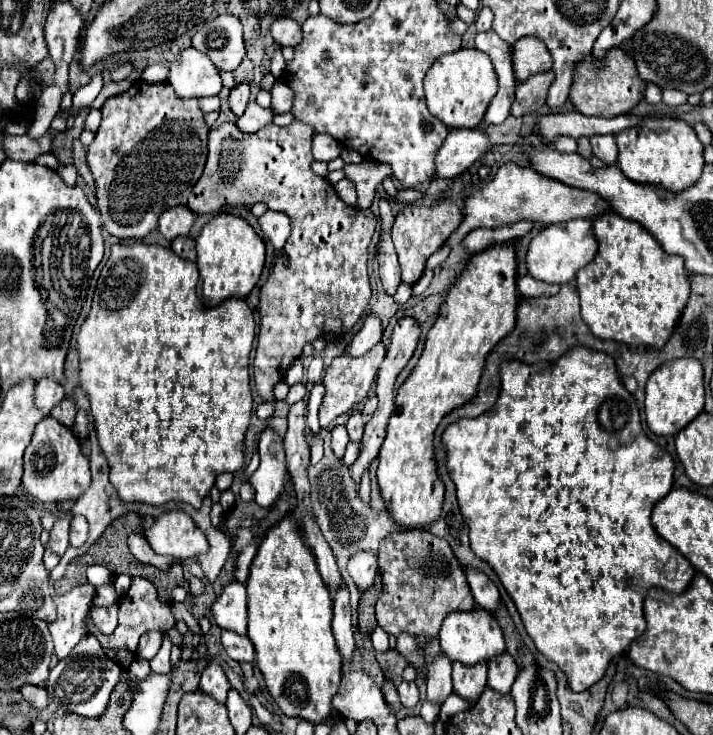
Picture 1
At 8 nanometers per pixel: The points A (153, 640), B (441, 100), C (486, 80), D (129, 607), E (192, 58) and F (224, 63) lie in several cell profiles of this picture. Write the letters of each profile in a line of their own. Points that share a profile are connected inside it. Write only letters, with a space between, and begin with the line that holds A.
A
B C
D
E
F

